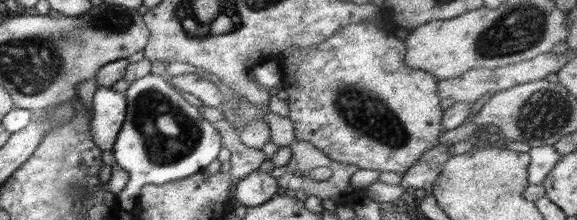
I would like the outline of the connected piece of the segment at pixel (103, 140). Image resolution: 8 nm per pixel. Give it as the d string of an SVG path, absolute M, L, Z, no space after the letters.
M96 88L96 92L94 92L89 129L92 141L102 152L112 150L118 131L124 124L124 97L111 88Z

